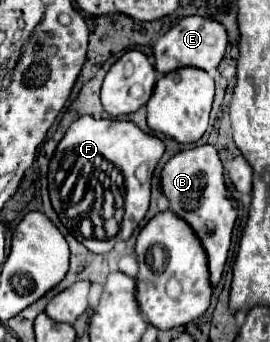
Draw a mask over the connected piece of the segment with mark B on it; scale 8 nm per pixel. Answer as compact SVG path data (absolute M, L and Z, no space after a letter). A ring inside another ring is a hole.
M204 144L196 148L188 148L184 152L178 152L174 158L166 162L160 174L160 188L162 194L170 202L170 210L180 216L198 236L206 258L208 258L208 272L210 272L210 284L216 286L222 278L224 264L230 250L232 240L232 228L236 222L236 202L230 200L230 192L224 184L222 174L222 162L218 158L218 152L214 146Z

